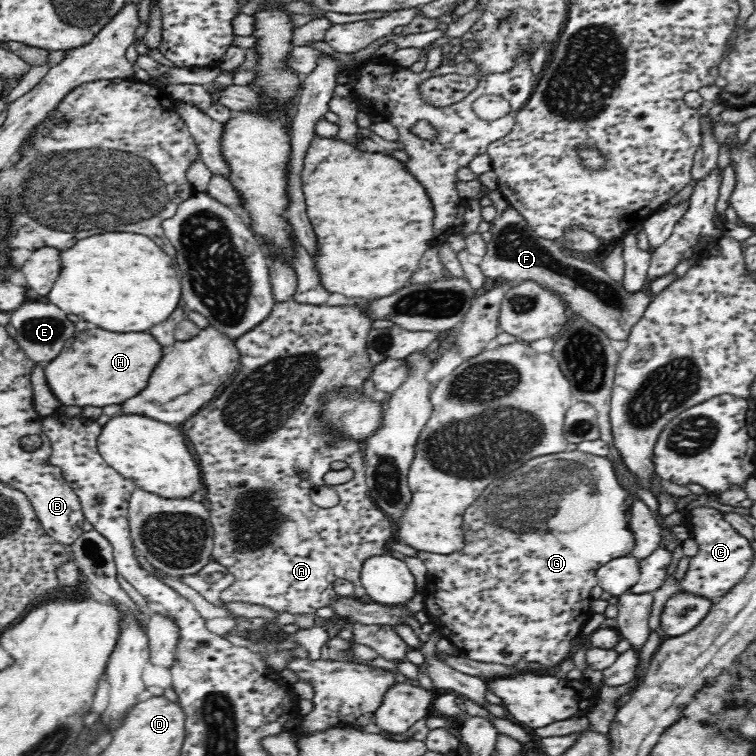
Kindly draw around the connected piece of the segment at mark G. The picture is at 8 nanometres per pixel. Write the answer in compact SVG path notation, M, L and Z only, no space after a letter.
M578 449L573 451L567 451L557 454L549 454L548 456L536 457L532 460L528 460L526 464L523 464L520 468L513 470L510 474L507 475L508 478L504 478L502 482L492 482L488 488L485 488L482 494L466 509L463 516L462 528L464 531L464 546L459 551L453 552L452 554L436 554L428 551L420 551L418 557L420 557L427 569L427 582L425 591L423 591L424 596L424 606L426 611L430 616L430 620L433 626L440 632L443 638L450 640L454 644L455 648L460 654L464 657L473 660L474 662L483 662L484 664L503 664L504 666L513 666L513 665L524 665L526 663L534 663L537 666L554 666L555 664L560 664L565 659L568 659L576 651L576 648L571 643L572 640L578 637L580 629L593 615L592 607L590 607L590 602L593 601L592 588L599 584L598 579L596 578L597 571L605 566L610 560L618 558L621 556L628 556L631 554L632 550L635 547L635 538L630 530L630 490L626 490L626 486L622 486L622 476L620 476L618 470L614 470L614 461L610 457L600 457L595 456L590 453L582 452Z

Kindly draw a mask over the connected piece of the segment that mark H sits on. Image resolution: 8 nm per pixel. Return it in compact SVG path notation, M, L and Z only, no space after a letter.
M82 330L74 332L74 336L65 342L62 350L56 354L45 368L46 380L58 401L68 406L108 406L108 404L123 404L126 400L138 396L150 382L150 376L162 361L160 342L150 332L132 332L132 334L114 334L108 330Z

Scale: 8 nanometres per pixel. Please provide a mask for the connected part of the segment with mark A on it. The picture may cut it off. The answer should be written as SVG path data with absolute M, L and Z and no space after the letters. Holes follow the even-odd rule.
M290 298L286 300L286 302L275 302L273 307L273 312L270 312L270 315L266 317L264 322L260 322L260 325L254 326L253 330L246 332L246 334L242 334L240 338L235 340L236 346L240 349L241 353L241 366L238 368L238 371L232 376L230 381L221 389L218 393L218 396L212 400L210 403L206 404L206 406L202 407L202 410L199 410L193 417L190 417L190 422L192 422L192 428L188 428L188 430L184 430L183 434L185 439L188 441L189 444L192 444L194 447L193 450L196 450L196 456L198 456L198 466L200 467L200 474L202 482L204 482L204 486L206 486L206 497L208 502L210 502L210 508L208 508L210 513L210 523L213 528L213 549L210 555L211 562L217 562L222 566L226 566L226 569L234 576L235 581L232 586L228 586L221 592L222 600L228 603L236 603L236 602L246 602L248 604L262 604L264 606L268 606L268 608L272 608L278 612L291 612L292 614L315 614L316 610L320 610L320 608L326 608L326 606L332 606L332 604L336 604L336 600L340 598L340 595L334 591L334 582L336 582L336 578L346 578L346 580L350 580L354 584L354 592L351 595L352 598L360 598L361 596L365 595L365 588L362 586L361 583L361 573L362 568L364 567L364 562L368 560L368 558L382 556L382 554L390 554L391 550L389 549L390 541L388 540L390 536L392 536L392 523L389 521L389 518L374 504L373 499L369 497L369 487L365 481L365 460L364 460L364 451L360 449L360 446L357 442L354 441L340 441L338 437L332 437L330 435L330 431L328 429L324 429L324 424L321 424L319 420L317 420L317 406L319 405L319 396L322 393L326 393L331 391L334 387L339 387L340 385L346 385L346 387L354 387L354 389L362 389L362 383L364 382L367 376L374 370L374 365L370 361L370 356L368 355L367 351L367 344L368 344L368 336L369 333L373 330L373 318L371 318L371 310L369 310L369 302L372 300L351 300L348 304L342 304L342 306L315 306L310 304L301 304L296 302L294 298ZM336 460L344 460L344 462L348 463L348 468L353 470L353 477L344 482L342 484L334 484L329 485L330 488L336 490L339 496L339 503L331 508L323 508L319 507L318 505L314 504L310 499L310 488L312 488L315 484L324 485L324 476L330 472L330 464L332 462L336 462ZM300 471L308 471L310 473L310 478L304 482L303 480L299 479L299 472Z

